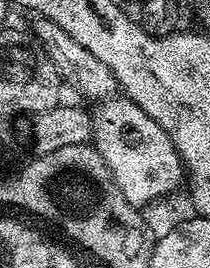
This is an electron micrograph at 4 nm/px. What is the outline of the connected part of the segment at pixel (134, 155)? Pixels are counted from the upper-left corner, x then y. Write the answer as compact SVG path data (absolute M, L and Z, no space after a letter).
M126 96L104 98L96 106L99 107L91 114L93 145L104 158L109 174L113 178L119 179L118 184L126 191L128 198L134 199L135 202L156 203L174 195L179 181L182 183L185 178L183 159L180 158L177 148L171 142L171 137L161 128L161 124L157 124L157 120L145 116L145 112L141 112L139 105Z

